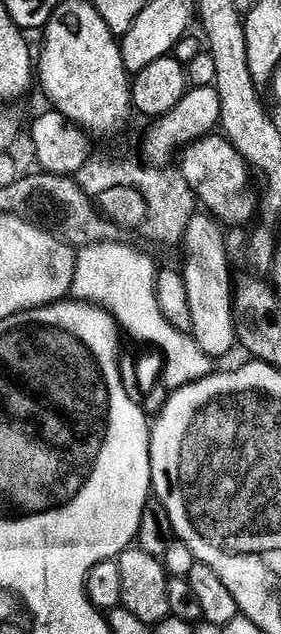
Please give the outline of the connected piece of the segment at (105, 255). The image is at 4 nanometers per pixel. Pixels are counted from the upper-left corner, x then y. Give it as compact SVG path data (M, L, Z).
M115 242L97 243L78 250L70 294L80 302L90 302L108 311L128 338L131 336L155 346L153 348L160 353L164 361L164 380L170 379L176 386L206 380L215 367L215 361L203 353L192 335L175 329L159 309L158 266L147 254L129 245Z

